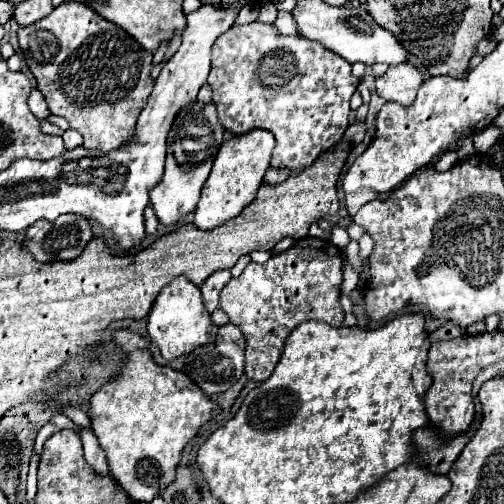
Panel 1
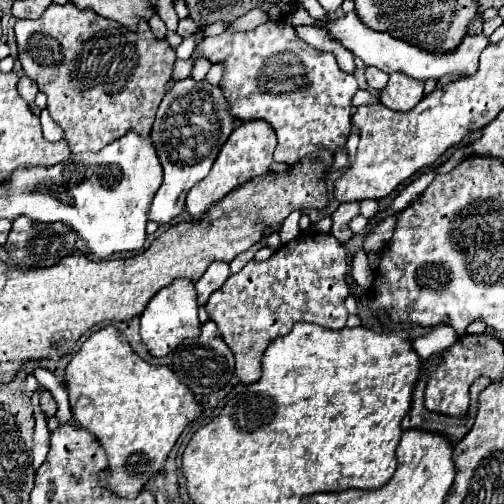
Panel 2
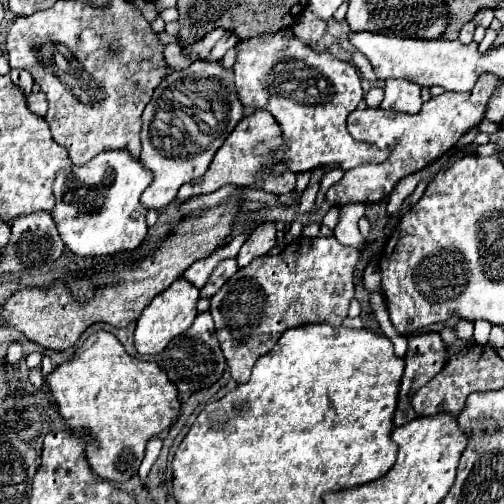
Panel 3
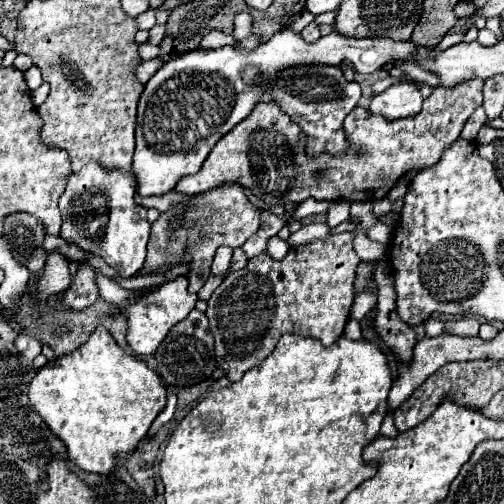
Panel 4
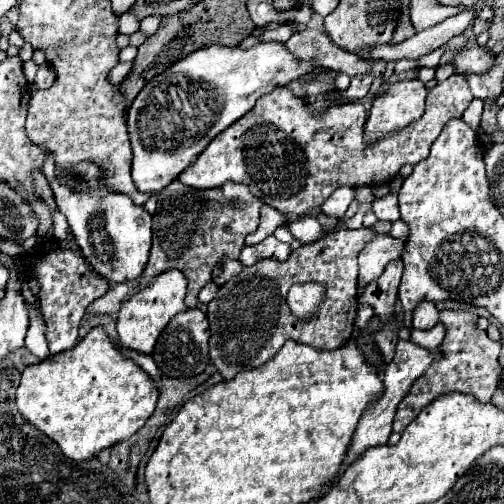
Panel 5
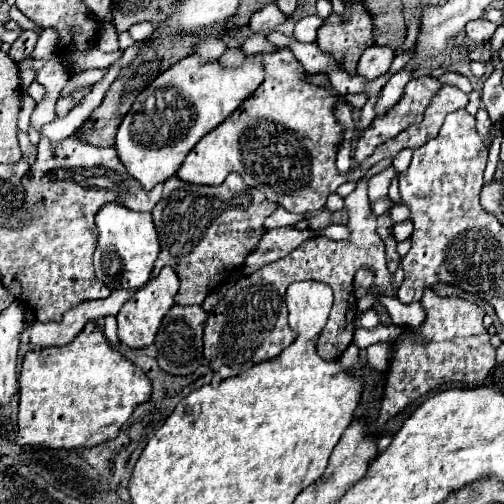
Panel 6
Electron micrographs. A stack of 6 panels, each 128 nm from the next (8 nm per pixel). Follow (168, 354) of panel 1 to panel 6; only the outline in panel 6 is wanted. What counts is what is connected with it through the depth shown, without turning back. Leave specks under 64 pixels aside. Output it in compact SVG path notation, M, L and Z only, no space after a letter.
M164 266L160 276L154 278L152 282L148 282L144 287L137 290L136 294L124 304L117 318L117 333L120 336L120 342L124 346L130 348L146 348L154 342L154 336L160 328L162 318L166 316L166 312L174 306L174 296L178 294L180 288L180 280L178 274L174 272L174 268Z

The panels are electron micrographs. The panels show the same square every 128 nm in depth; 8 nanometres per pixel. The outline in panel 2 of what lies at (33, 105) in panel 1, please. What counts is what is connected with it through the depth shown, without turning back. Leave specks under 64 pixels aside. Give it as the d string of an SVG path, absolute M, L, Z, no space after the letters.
M26 76L24 78L20 78L20 82L18 82L18 92L20 92L20 96L26 100L26 102L34 102L34 98L36 98L36 94L40 92L38 90L38 84L34 84L32 80L28 80Z

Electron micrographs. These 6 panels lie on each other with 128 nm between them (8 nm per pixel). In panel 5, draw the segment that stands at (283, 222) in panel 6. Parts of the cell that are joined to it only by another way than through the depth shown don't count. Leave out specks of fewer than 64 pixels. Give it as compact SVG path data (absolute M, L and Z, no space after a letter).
M264 204L260 208L260 226L258 226L256 232L252 232L252 234L246 236L246 244L248 246L254 246L254 244L262 242L266 236L274 234L274 230L278 226L280 226L280 212L276 208L272 208L272 206Z

